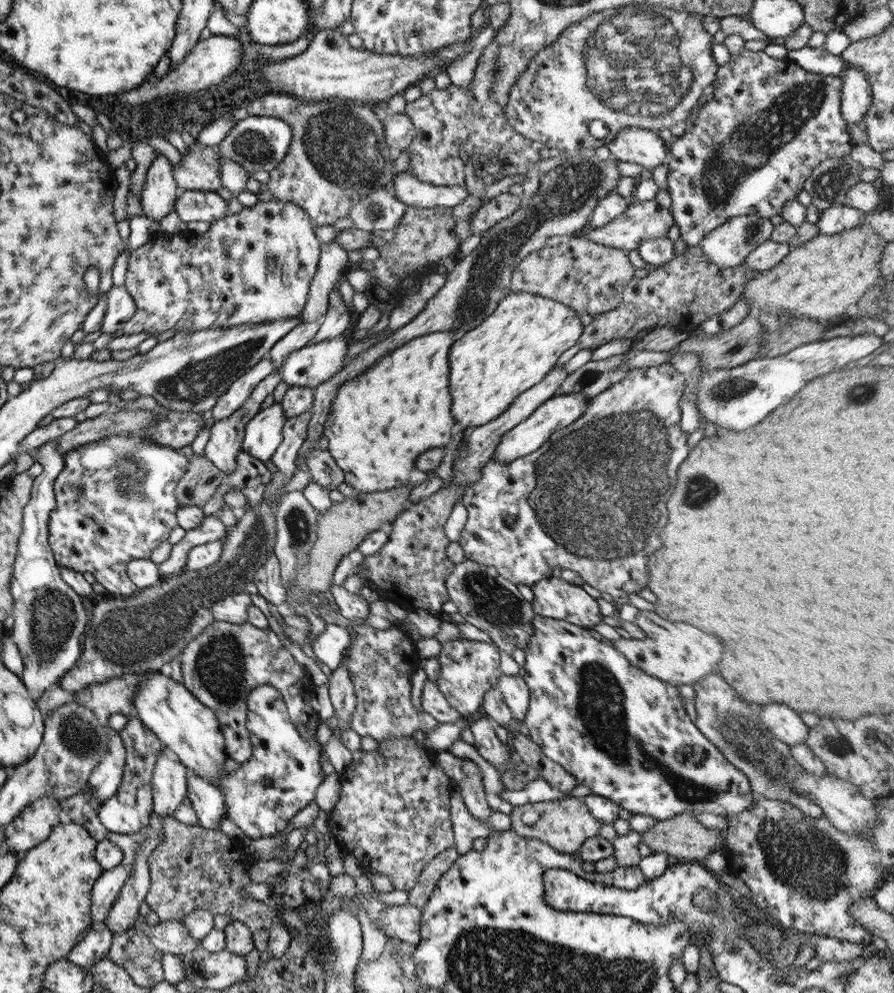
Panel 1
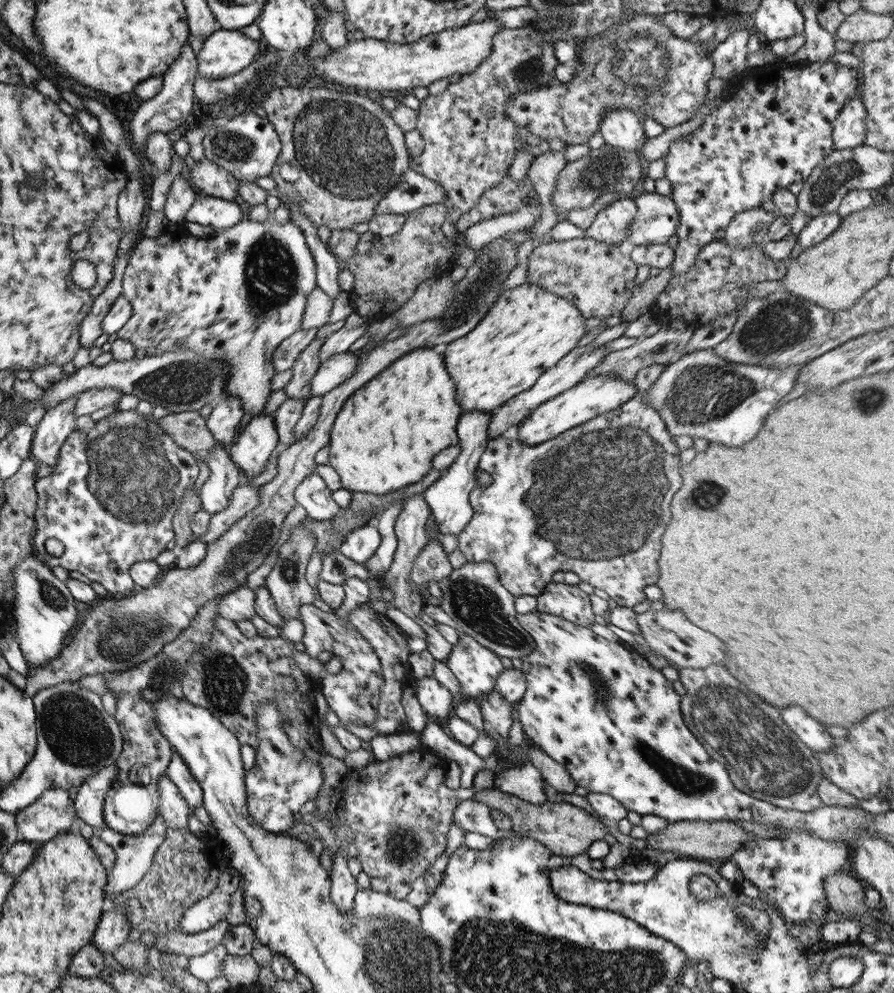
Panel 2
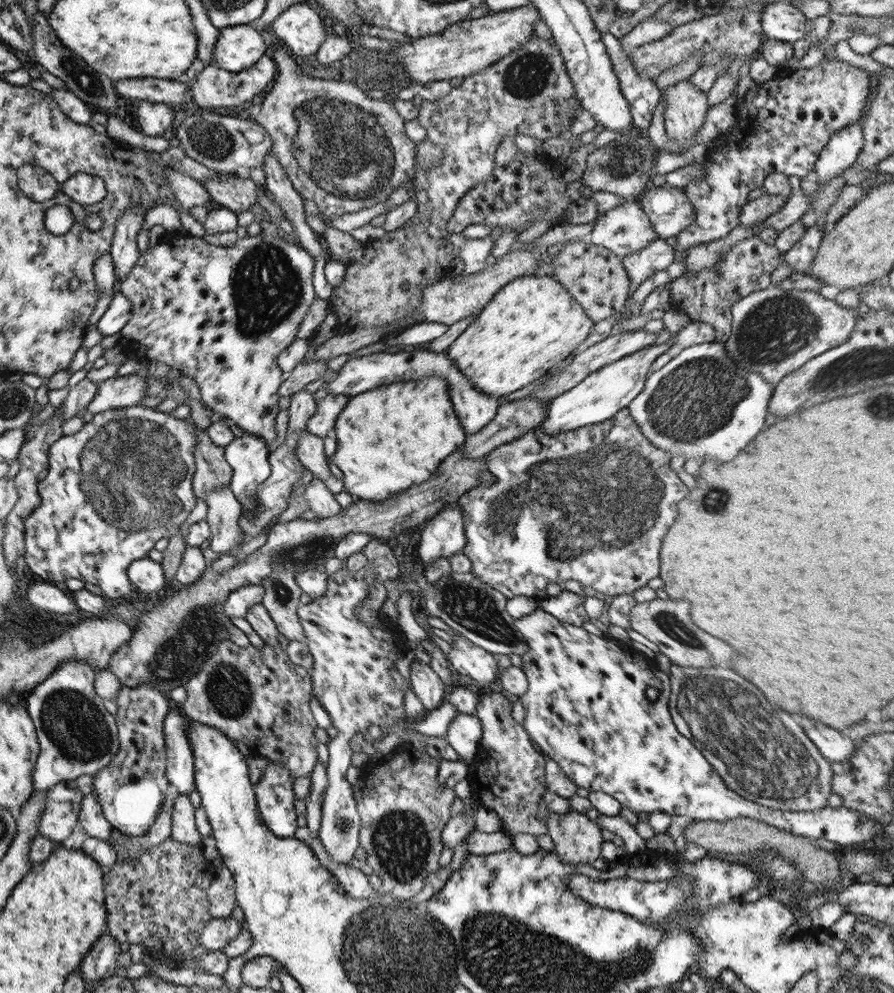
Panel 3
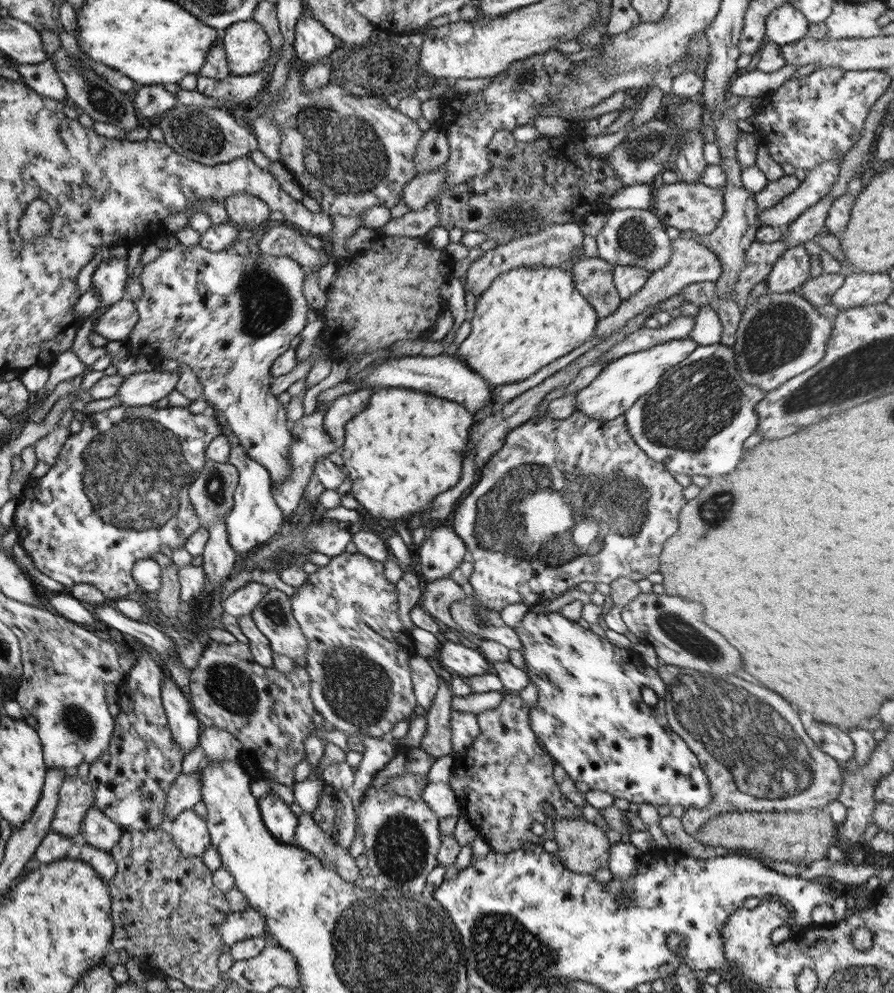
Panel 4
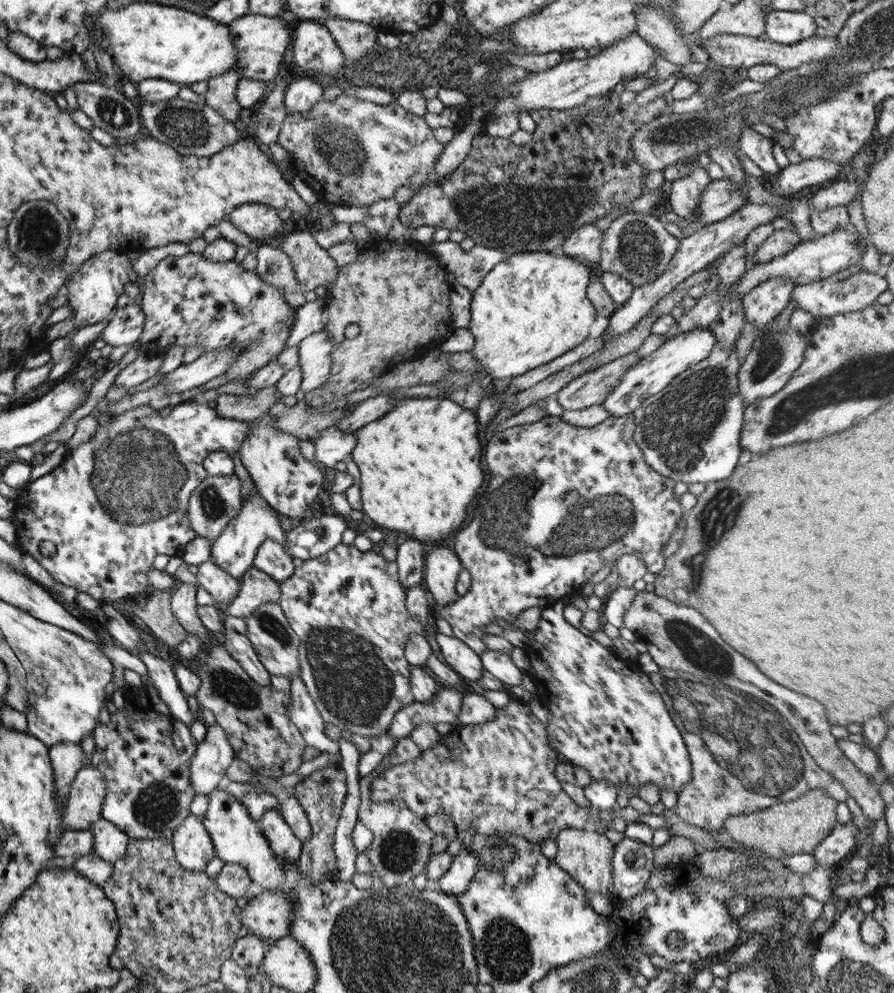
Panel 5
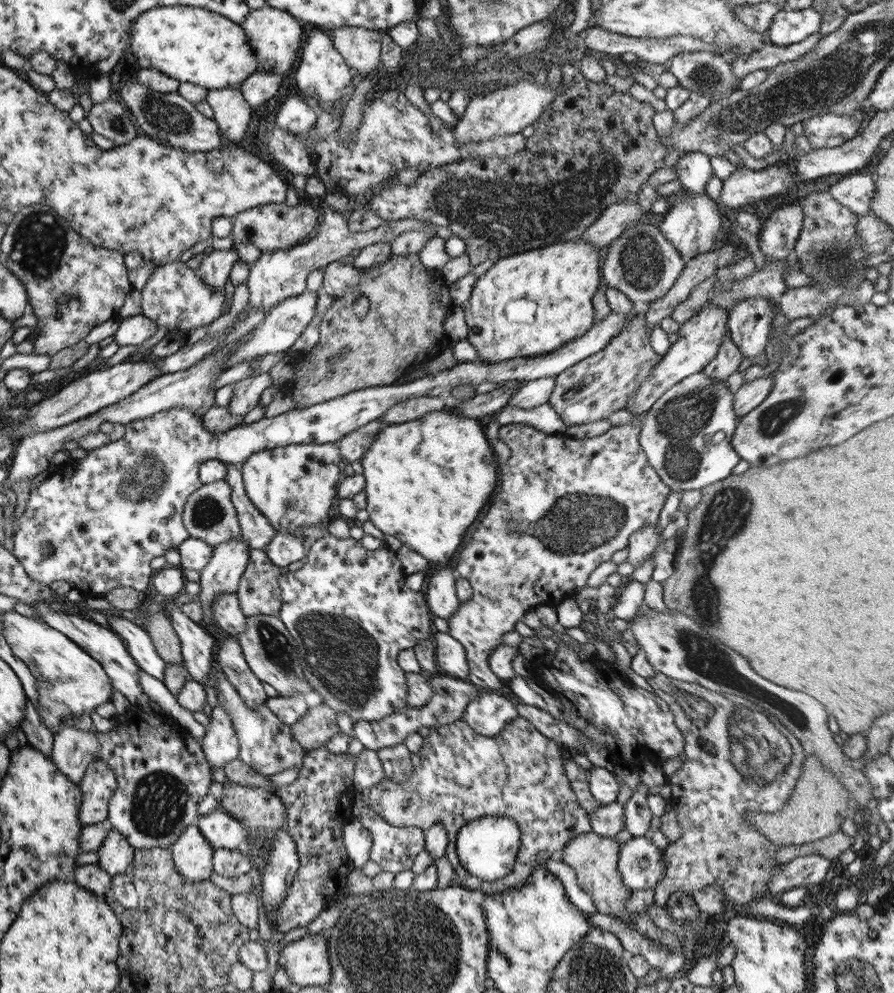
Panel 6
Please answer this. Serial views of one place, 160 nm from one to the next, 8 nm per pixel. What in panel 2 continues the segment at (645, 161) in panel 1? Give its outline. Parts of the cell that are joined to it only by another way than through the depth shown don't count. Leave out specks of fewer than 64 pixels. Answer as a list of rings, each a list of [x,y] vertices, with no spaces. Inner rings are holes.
[[[630,108],[609,109],[601,118],[597,131],[605,144],[623,152],[640,154],[643,141],[647,139],[641,126],[641,118]]]

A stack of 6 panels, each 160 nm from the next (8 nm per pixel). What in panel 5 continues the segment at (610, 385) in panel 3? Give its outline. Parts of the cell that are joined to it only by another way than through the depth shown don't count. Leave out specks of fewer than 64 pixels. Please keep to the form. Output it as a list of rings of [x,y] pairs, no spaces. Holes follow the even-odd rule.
[[[708,329],[689,330],[675,335],[663,345],[659,345],[651,354],[640,358],[621,375],[619,383],[606,394],[602,402],[603,408],[611,417],[620,417],[637,410],[646,398],[663,390],[675,376],[707,358],[713,348],[715,348],[714,335]]]

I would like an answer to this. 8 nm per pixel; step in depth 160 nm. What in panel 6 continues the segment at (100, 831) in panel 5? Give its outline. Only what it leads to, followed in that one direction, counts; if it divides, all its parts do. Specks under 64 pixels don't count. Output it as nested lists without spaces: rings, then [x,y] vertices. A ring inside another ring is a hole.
[[[109,827],[105,839],[96,851],[96,864],[111,877],[121,874],[131,865],[133,850],[123,835]]]

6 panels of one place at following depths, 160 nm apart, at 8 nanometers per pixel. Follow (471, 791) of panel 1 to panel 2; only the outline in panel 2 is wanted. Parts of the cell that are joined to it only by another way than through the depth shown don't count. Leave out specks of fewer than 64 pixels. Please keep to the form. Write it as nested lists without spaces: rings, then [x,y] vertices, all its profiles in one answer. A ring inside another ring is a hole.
[[[468,799],[456,806],[453,823],[464,833],[478,833],[493,840],[517,837],[513,830],[498,830],[491,819],[489,806]]]

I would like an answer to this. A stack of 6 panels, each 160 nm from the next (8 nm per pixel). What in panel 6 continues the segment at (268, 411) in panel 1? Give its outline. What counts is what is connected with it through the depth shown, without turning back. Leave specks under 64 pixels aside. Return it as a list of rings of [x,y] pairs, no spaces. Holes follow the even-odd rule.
[[[242,536],[222,542],[212,547],[209,562],[198,572],[197,600],[203,624],[209,624],[209,628],[217,628],[211,610],[212,600],[221,593],[236,593],[250,550]]]

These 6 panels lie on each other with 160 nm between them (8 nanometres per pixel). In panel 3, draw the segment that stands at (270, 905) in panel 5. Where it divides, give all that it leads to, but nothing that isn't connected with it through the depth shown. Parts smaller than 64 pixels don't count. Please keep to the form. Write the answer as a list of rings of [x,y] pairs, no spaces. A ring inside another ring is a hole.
[[[232,917],[212,918],[201,930],[198,937],[198,945],[208,951],[221,951],[232,939],[239,935],[244,922],[237,922]]]

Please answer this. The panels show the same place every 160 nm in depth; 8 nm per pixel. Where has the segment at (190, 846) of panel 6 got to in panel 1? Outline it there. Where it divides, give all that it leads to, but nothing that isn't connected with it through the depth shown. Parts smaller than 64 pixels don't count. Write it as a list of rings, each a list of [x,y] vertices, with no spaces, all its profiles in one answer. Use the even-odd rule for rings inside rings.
[[[167,750],[156,755],[151,777],[152,813],[171,817],[181,807],[186,794],[186,770]]]

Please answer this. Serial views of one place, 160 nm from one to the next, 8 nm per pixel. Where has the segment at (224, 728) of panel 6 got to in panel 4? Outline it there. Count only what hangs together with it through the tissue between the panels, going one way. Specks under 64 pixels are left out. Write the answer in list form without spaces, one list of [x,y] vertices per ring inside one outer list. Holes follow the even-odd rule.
[[[197,769],[191,774],[179,773],[175,781],[167,791],[165,799],[165,809],[163,812],[163,821],[159,825],[159,830],[169,832],[169,823],[173,818],[183,810],[192,809],[192,806],[201,801],[201,792],[199,792],[200,770]]]

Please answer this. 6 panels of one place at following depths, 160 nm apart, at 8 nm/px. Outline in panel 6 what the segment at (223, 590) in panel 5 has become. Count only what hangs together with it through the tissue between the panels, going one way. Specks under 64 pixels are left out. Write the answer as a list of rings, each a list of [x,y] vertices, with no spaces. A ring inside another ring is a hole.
[[[221,593],[212,600],[214,621],[221,630],[237,635],[246,627],[246,616],[241,612],[236,593]]]

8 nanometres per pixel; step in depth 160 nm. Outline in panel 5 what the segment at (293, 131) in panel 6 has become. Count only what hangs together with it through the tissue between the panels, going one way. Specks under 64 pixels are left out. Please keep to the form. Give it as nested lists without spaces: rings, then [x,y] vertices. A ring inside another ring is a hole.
[[[310,77],[293,80],[286,86],[283,93],[283,107],[288,114],[305,113],[319,100],[327,83]]]

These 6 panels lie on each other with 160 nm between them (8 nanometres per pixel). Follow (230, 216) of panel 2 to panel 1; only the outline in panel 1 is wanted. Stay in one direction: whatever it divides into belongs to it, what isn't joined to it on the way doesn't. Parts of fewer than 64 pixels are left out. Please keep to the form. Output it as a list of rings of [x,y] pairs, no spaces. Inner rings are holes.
[[[199,190],[178,191],[173,210],[185,223],[202,220],[211,223],[228,214],[227,201],[219,197],[215,192]]]

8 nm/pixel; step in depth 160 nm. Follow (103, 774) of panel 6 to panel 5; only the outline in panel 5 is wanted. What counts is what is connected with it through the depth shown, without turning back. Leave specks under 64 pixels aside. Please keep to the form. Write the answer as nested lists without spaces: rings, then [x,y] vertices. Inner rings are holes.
[[[91,765],[82,766],[73,777],[67,799],[63,802],[61,824],[65,831],[88,830],[89,826],[101,819],[101,801],[105,797],[105,782],[101,772]]]

